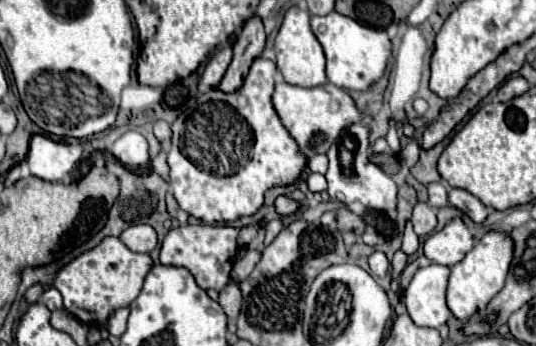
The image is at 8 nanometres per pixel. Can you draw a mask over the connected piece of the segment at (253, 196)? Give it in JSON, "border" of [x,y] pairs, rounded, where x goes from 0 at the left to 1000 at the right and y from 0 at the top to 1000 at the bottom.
{"border":[[[478,168],[448,260],[422,272],[396,254],[366,283],[366,312],[351,312],[321,358],[321,428],[313,439],[317,543],[332,595],[381,647],[433,647],[451,624],[478,618],[493,595],[493,561],[504,543],[556,526],[575,474],[507,306],[511,214],[515,185],[507,173]]]}

